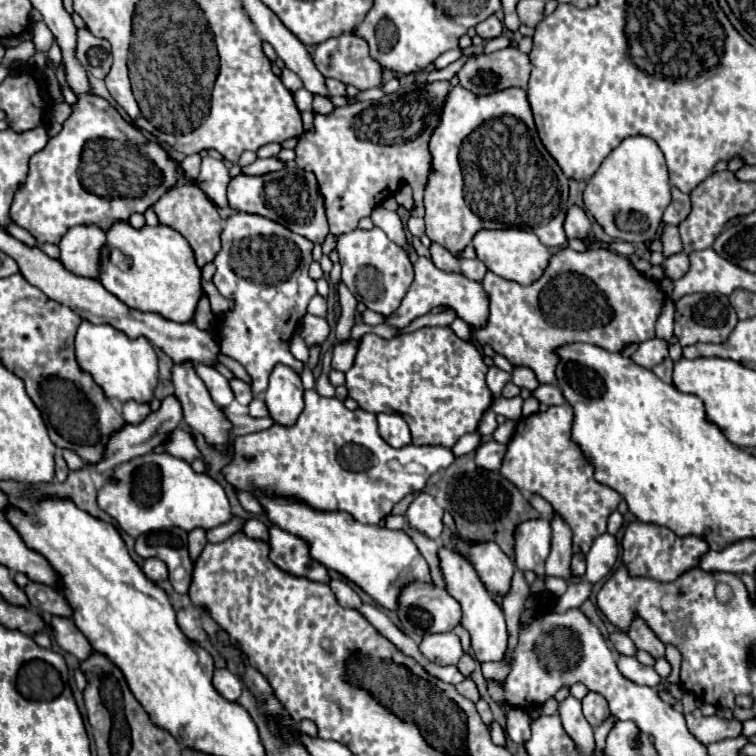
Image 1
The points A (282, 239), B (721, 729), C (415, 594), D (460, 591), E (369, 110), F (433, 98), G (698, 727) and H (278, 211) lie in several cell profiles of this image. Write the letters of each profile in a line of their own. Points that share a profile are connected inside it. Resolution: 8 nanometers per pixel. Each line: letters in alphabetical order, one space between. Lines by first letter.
A
B G
C
D
E F
H

